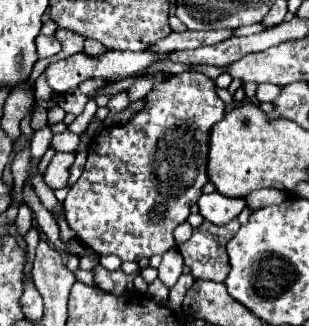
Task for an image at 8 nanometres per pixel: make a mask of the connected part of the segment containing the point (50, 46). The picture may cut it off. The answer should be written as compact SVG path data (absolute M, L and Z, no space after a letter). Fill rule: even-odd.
M37 36L39 58L51 58L61 52L61 42L55 36Z

